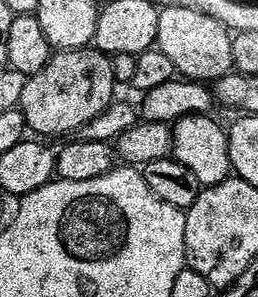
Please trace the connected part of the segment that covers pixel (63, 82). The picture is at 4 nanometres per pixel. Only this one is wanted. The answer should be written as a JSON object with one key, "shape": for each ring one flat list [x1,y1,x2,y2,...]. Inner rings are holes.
{"shape":[[94,48,61,50,49,60,45,68,41,68,41,72,28,78,19,109,23,111,27,129,32,135,44,139,59,138,62,134,75,136,116,101,115,89,117,83,113,61,108,55]]}

